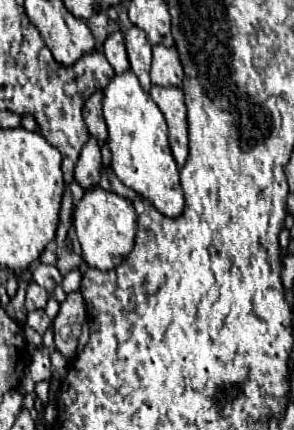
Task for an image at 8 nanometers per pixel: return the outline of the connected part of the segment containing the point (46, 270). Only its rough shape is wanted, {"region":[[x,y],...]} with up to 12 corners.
{"region":[[39,263],[33,281],[51,293],[62,275],[54,265]]}

